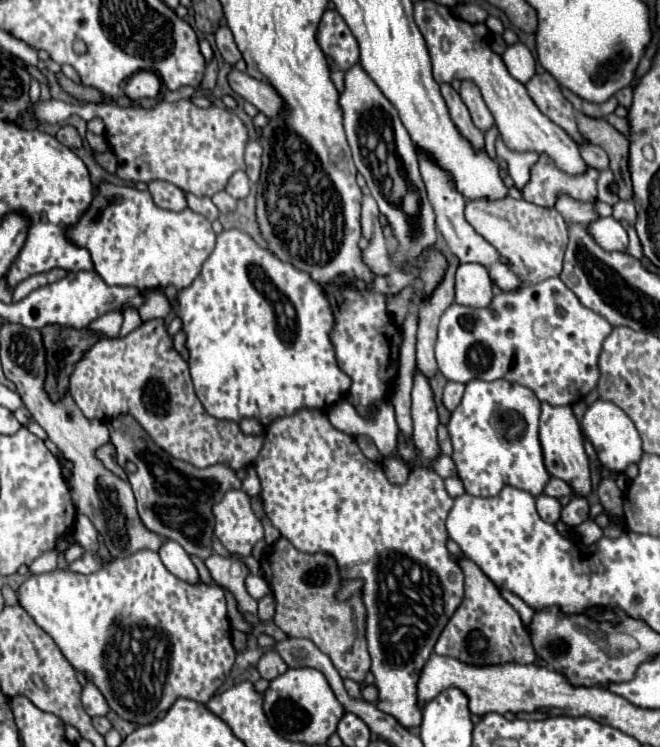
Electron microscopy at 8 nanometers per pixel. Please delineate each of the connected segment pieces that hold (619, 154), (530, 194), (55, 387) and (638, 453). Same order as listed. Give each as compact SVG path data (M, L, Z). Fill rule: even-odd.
M576 114L578 132L590 140L592 144L598 144L610 158L610 170L614 174L614 180L618 182L618 196L622 200L632 198L630 192L630 174L626 168L628 160L628 138L622 136L616 128L612 128L604 118L590 118L586 114Z
M540 154L538 162L530 168L530 180L522 188L522 196L526 202L544 208L554 208L560 196L568 196L578 202L594 202L596 180L596 168L588 166L582 174L566 174L548 154Z
M46 324L40 328L42 344L46 350L46 378L44 378L44 392L52 402L60 402L70 392L70 376L74 374L76 364L84 358L84 354L102 338L108 338L102 332L94 332L92 328L72 328L72 326L60 326L60 324Z
M596 400L582 418L582 428L590 442L594 444L594 450L598 454L598 460L610 470L610 472L624 472L630 464L638 464L642 458L642 440L634 426L634 422L626 416L622 408L618 408L614 402Z

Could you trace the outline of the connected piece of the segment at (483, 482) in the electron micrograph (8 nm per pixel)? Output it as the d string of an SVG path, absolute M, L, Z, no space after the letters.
M470 380L464 390L464 398L460 406L452 412L448 422L448 432L452 438L458 476L464 482L464 488L472 496L496 496L504 486L514 486L530 492L532 496L542 494L550 474L544 468L542 448L539 440L539 417L541 402L534 392L526 386L508 382L508 380Z

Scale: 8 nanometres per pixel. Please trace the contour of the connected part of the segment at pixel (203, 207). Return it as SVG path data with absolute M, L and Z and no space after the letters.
M186 192L184 196L186 196L186 202L188 202L188 208L190 208L190 210L202 214L202 216L208 218L210 222L214 222L214 220L218 218L218 208L212 204L212 200L210 200L208 196L202 196L202 198L200 198L200 196L194 196L194 194L190 194L190 192Z

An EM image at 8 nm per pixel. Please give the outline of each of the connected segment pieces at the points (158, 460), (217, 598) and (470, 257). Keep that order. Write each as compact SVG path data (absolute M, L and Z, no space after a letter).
M130 414L108 418L106 426L110 430L110 444L116 448L118 466L126 468L128 462L136 464L136 472L126 474L136 498L136 508L142 524L150 532L178 542L190 556L198 556L202 560L210 558L214 538L214 492L218 504L230 488L240 488L240 480L236 478L234 470L230 470L226 464L196 468L188 462L172 458L152 442L152 438L144 432L142 426L138 426L138 422Z
M140 550L132 556L126 558L114 558L112 562L104 564L98 572L88 574L88 576L78 576L70 570L54 570L54 572L46 572L46 574L36 574L30 580L26 580L20 590L18 590L18 600L20 606L26 608L26 612L36 620L36 624L48 632L52 636L52 640L58 644L60 652L64 654L64 658L78 668L106 698L108 706L124 720L144 726L150 724L158 718L160 712L166 712L178 698L188 698L200 704L206 704L216 690L224 684L224 680L228 678L228 674L232 672L234 660L236 660L236 652L232 646L232 636L230 636L230 624L228 624L228 614L226 614L226 598L224 598L224 590L218 584L204 584L204 582L196 582L190 584L186 580L176 578L172 572L168 572L160 560L160 556L152 550Z
M418 152L418 160L420 160L420 172L422 172L422 178L424 178L424 184L426 184L426 190L428 190L428 196L430 196L430 204L436 212L436 224L438 224L438 232L444 240L444 244L450 248L452 254L458 256L460 262L478 262L482 266L488 268L490 272L490 278L494 280L494 284L500 288L500 290L518 290L522 288L522 280L504 264L498 262L498 252L496 248L484 238L480 236L478 232L474 232L474 228L468 224L466 216L464 216L464 208L466 208L466 200L462 194L458 194L454 190L454 186L450 184L450 176L446 176L446 172L442 172L442 168L438 168L424 152Z

